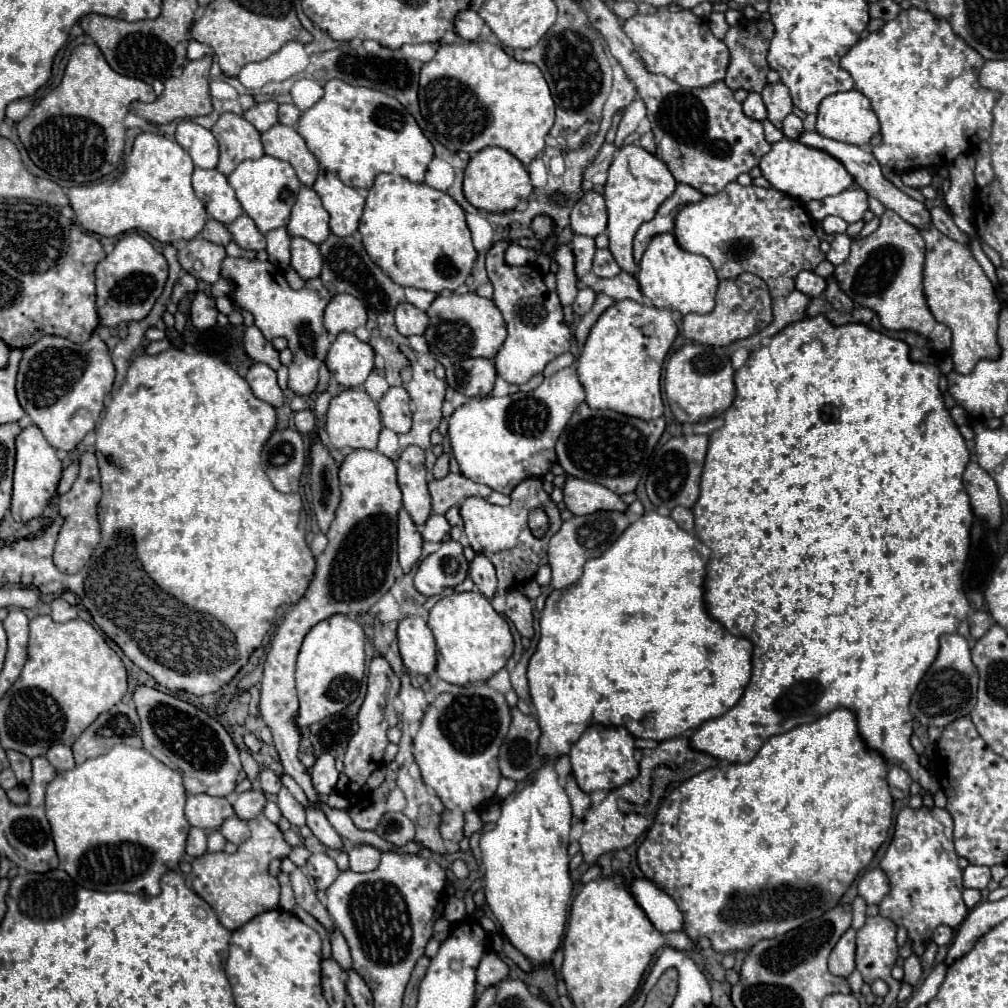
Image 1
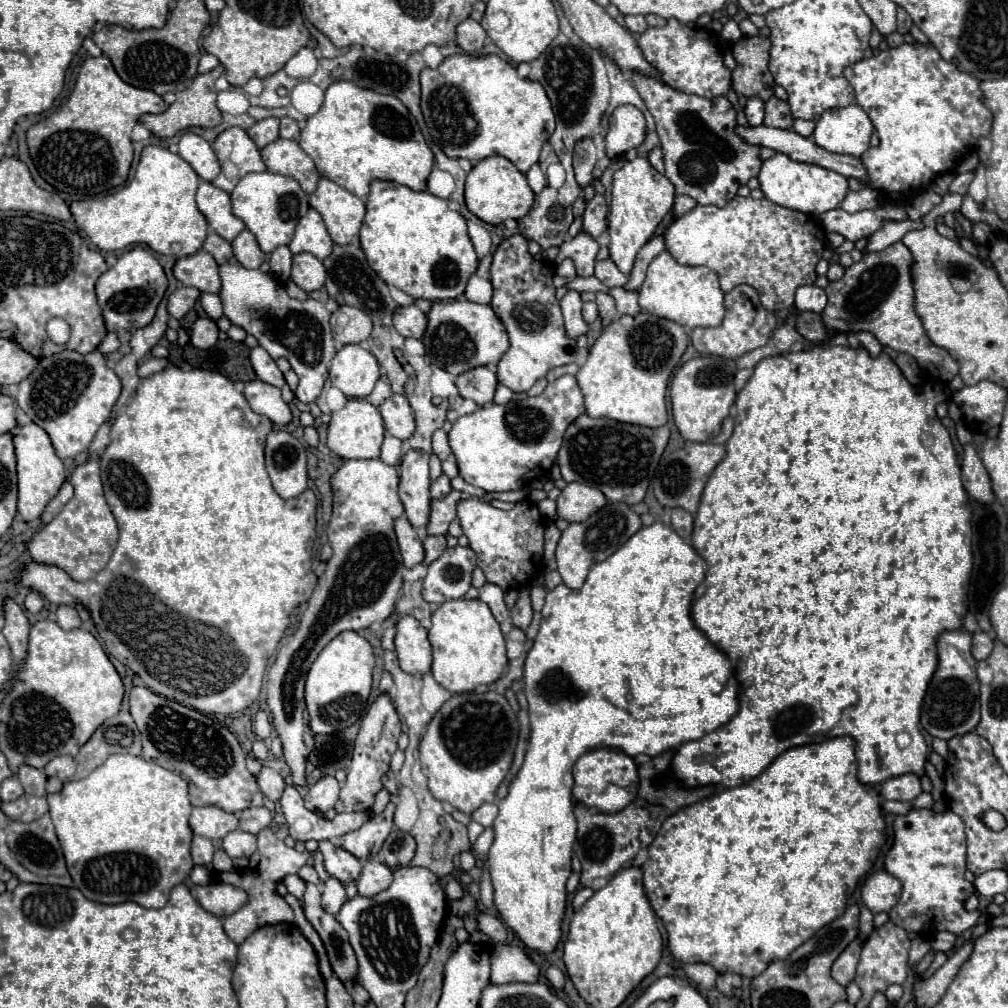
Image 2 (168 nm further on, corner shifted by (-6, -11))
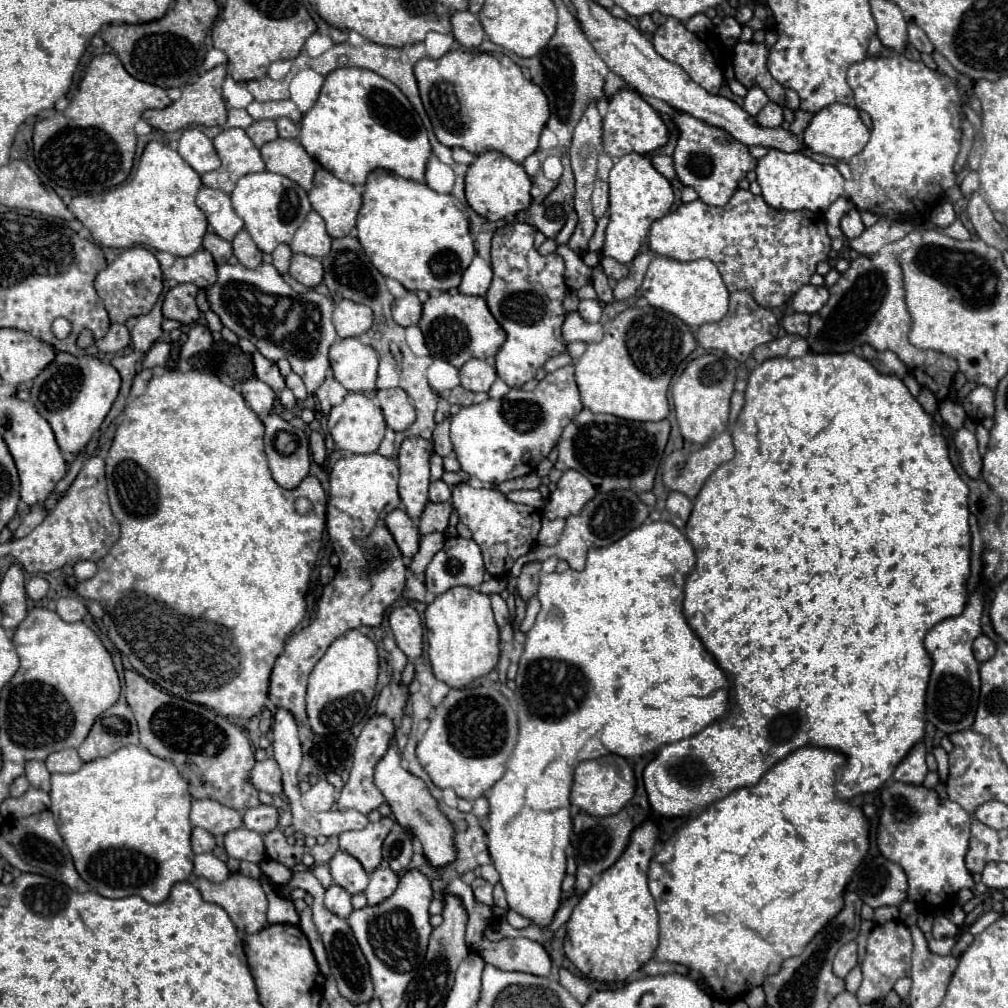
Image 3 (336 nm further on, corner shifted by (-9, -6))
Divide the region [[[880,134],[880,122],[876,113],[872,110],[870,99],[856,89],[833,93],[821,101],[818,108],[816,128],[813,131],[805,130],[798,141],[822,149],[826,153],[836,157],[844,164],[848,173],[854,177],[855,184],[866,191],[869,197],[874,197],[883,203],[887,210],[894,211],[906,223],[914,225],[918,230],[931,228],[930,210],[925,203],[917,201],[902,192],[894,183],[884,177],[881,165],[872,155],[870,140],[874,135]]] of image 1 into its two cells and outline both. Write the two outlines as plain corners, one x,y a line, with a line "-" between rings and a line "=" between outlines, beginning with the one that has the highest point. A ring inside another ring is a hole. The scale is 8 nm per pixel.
856,89
833,93
821,101
818,108
815,131
823,137
849,143
857,147
870,148
870,140
880,134
880,122
872,110
870,99
=
805,130
797,140
804,143
804,145
808,145
808,147
822,149
822,151
826,151
826,153
832,155
832,157
836,157
838,161
844,164
848,173
854,177
857,186
864,189
869,197
878,199
887,210
897,213
906,223
914,225
918,230
931,228
930,210
924,205
925,203
909,197
909,195
898,189
892,181
884,177
881,171
881,165
878,164
874,155
872,155
870,148
857,147
856,145
849,145
849,143
841,143
841,141
828,139
828,137
823,137
815,130

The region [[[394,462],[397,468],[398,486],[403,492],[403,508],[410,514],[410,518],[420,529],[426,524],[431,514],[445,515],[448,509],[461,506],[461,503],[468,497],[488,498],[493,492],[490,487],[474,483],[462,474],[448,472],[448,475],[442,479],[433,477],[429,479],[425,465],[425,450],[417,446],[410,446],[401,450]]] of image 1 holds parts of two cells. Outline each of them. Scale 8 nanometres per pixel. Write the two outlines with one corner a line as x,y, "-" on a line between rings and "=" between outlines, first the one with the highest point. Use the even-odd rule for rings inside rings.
410,446
401,450
394,462
398,486
403,492
403,508
410,514
414,524
422,529
432,514
425,450
=
451,472
442,479
430,477
428,489
431,495
432,514
442,515
451,507
461,506
468,497
488,498
493,492
486,485
474,483
462,474

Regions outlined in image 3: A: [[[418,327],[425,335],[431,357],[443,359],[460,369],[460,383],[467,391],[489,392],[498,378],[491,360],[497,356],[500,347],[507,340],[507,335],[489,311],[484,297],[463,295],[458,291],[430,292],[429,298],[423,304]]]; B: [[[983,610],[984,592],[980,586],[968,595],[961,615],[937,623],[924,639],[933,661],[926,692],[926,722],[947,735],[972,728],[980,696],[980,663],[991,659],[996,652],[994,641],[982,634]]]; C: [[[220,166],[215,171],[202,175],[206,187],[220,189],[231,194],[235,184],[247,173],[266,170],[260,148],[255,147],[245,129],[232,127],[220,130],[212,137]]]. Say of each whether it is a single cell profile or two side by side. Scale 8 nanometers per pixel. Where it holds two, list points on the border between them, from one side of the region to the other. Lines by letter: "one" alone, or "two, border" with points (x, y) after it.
A: two, border (491, 359), (469, 358), (460, 368)
B: two, border (981, 634), (972, 642), (973, 655), (980, 662)
C: one

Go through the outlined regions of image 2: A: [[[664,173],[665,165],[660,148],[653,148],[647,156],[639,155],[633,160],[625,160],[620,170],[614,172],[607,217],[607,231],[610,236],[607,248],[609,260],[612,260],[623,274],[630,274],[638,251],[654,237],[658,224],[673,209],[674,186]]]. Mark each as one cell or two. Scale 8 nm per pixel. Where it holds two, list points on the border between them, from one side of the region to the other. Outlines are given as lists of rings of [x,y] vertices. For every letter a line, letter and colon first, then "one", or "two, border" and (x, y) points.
A: two, border (646, 156), (649, 163), (663, 174)

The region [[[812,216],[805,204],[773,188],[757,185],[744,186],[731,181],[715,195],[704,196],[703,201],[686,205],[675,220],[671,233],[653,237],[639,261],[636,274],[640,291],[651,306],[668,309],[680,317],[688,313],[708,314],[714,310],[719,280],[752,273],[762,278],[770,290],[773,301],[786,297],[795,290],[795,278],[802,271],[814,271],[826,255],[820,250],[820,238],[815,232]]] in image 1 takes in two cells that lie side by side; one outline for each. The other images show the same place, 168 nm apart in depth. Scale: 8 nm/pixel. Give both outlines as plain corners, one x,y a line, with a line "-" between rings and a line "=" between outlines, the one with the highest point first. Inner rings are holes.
731,181
715,195
686,205
675,220
673,229
684,251
703,255
712,263
719,280
752,273
762,278
773,301
795,290
795,278
802,271
814,271
826,255
820,250
812,216
805,204
773,188
744,186
=
659,233
653,237
639,261
636,274
640,291
651,306
668,309
680,317
688,313
708,314
714,310
719,285
712,263
703,255
684,251
671,233

